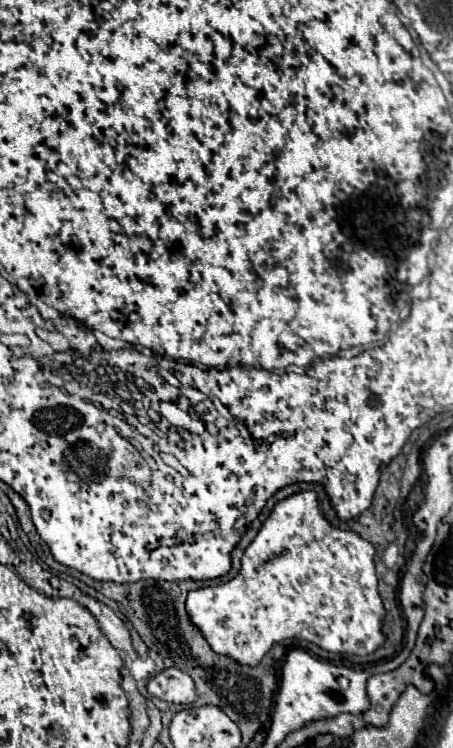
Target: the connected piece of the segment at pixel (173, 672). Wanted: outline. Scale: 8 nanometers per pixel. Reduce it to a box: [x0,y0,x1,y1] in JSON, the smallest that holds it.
[147,668,197,704]

